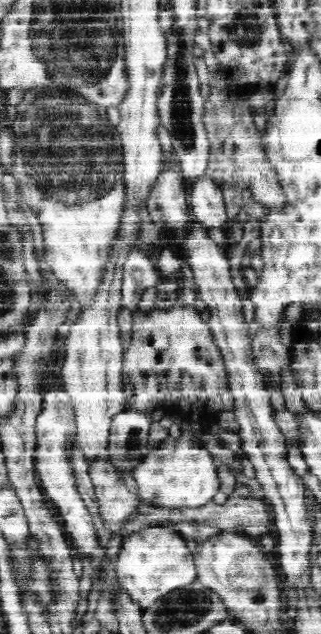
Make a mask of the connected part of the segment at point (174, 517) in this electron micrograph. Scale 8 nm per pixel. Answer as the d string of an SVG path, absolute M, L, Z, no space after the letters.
M231 495L228 500L222 505L215 504L213 500L209 500L205 505L201 507L181 507L181 509L159 509L159 507L149 507L149 505L143 505L141 502L141 513L133 515L129 522L137 519L142 515L149 515L151 521L157 523L163 523L163 521L199 521L199 523L205 523L212 529L225 529L225 531L234 531L243 525L249 526L273 526L274 524L274 512L271 509L271 504L266 501L262 496L259 499L239 497L238 495Z

